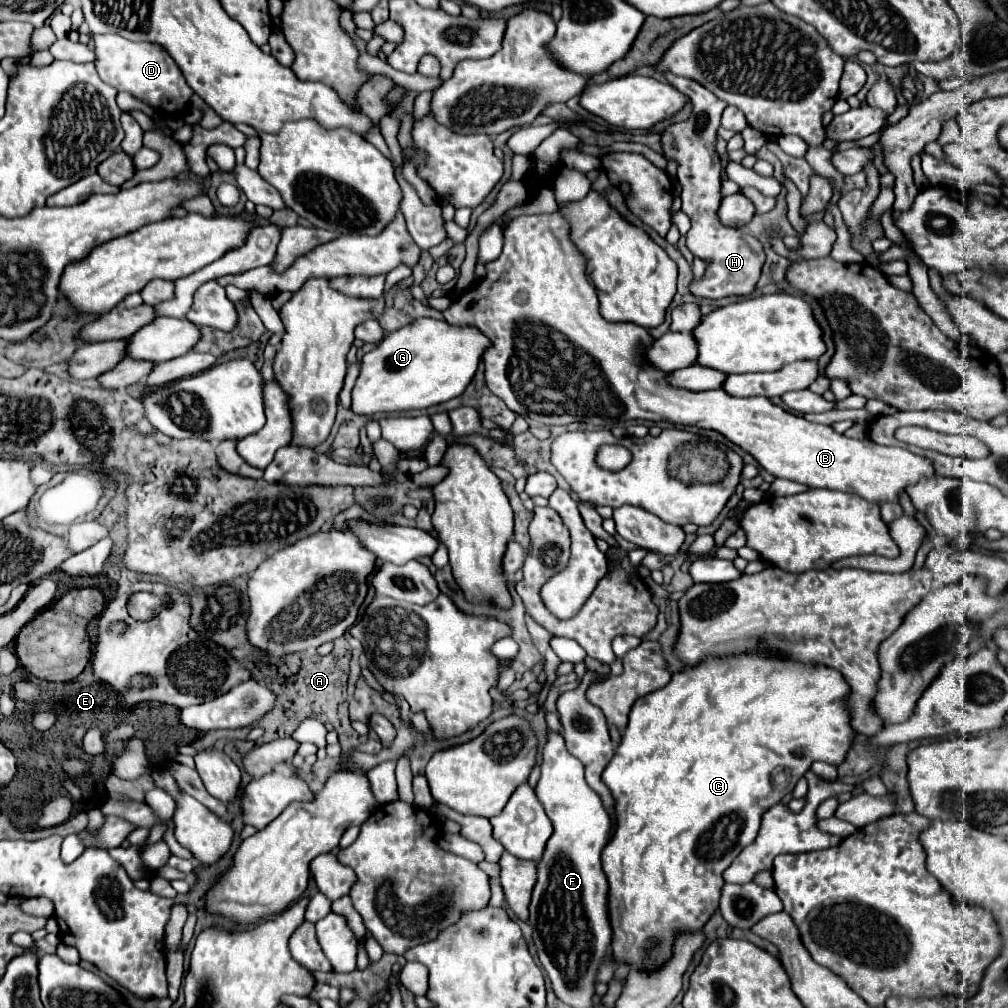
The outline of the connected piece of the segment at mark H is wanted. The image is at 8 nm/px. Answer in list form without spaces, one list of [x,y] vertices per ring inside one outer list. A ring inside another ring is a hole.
[[[664,75],[670,85],[674,85],[680,93],[690,97],[692,115],[676,125],[668,125],[660,133],[660,145],[664,159],[672,159],[678,163],[676,177],[682,185],[682,211],[690,217],[692,229],[686,233],[688,249],[704,257],[706,271],[702,279],[694,279],[690,283],[690,293],[704,299],[722,299],[730,295],[750,295],[758,283],[760,269],[764,265],[764,249],[758,239],[752,235],[740,233],[738,229],[728,229],[718,219],[718,207],[722,201],[720,193],[720,171],[722,163],[716,153],[716,131],[720,127],[720,115],[726,109],[726,103],[720,101],[714,93],[706,91],[700,83],[692,83],[692,79],[682,79],[676,75]]]

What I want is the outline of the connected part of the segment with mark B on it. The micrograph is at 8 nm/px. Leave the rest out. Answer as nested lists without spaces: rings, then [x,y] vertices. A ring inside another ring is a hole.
[[[556,209],[554,213],[550,213],[550,215],[524,215],[524,217],[518,217],[518,219],[514,219],[514,221],[510,221],[508,225],[506,225],[506,229],[504,229],[504,249],[502,249],[502,255],[498,257],[498,259],[494,259],[494,261],[490,261],[490,263],[486,263],[484,265],[486,267],[486,275],[478,281],[478,283],[474,283],[474,287],[472,289],[466,289],[458,299],[454,299],[452,301],[452,305],[448,307],[448,309],[444,309],[442,311],[442,315],[444,315],[444,319],[448,321],[448,323],[452,323],[452,325],[474,325],[474,327],[478,327],[486,337],[490,337],[490,341],[492,341],[492,347],[484,353],[484,367],[486,367],[486,385],[488,385],[488,389],[490,391],[494,391],[494,395],[498,395],[514,413],[518,413],[518,415],[522,415],[522,417],[530,417],[530,419],[534,419],[534,421],[538,421],[538,423],[542,423],[542,425],[566,425],[566,423],[574,423],[574,421],[584,421],[584,423],[594,423],[596,427],[610,427],[610,425],[616,425],[616,423],[622,423],[622,421],[630,421],[630,419],[642,419],[642,421],[654,421],[654,423],[658,423],[658,421],[668,421],[668,423],[674,423],[674,425],[684,425],[684,427],[700,427],[700,429],[712,429],[712,431],[718,431],[718,433],[722,433],[724,437],[728,437],[728,441],[732,441],[734,445],[738,445],[740,449],[744,449],[746,453],[750,453],[768,473],[772,473],[774,477],[782,477],[782,479],[790,479],[790,481],[796,481],[796,483],[804,483],[804,485],[808,485],[808,487],[826,487],[826,489],[838,489],[838,491],[844,491],[844,489],[848,489],[848,491],[852,491],[852,493],[856,493],[856,495],[860,495],[860,497],[864,497],[864,499],[868,499],[868,501],[874,501],[874,503],[882,503],[882,501],[898,501],[898,493],[900,491],[904,491],[910,483],[916,483],[922,475],[934,475],[934,469],[930,467],[930,461],[928,459],[922,459],[920,455],[914,455],[914,453],[910,453],[908,449],[902,449],[902,447],[884,447],[884,445],[876,445],[874,441],[870,441],[870,439],[862,439],[862,441],[858,441],[858,439],[848,439],[846,435],[840,435],[840,433],[836,433],[832,427],[828,427],[828,425],[820,425],[820,423],[810,423],[810,421],[806,421],[804,417],[798,417],[798,415],[792,415],[792,413],[788,413],[788,411],[784,411],[782,407],[776,407],[776,405],[772,405],[766,397],[730,397],[724,389],[714,389],[714,391],[700,391],[700,393],[696,393],[696,391],[688,391],[688,389],[684,389],[684,387],[676,387],[676,385],[672,385],[672,383],[668,383],[668,375],[670,373],[666,373],[666,371],[658,371],[656,367],[652,367],[648,361],[646,361],[646,347],[648,347],[648,341],[652,339],[652,343],[654,343],[654,337],[648,333],[648,329],[644,329],[644,327],[640,327],[640,325],[634,325],[634,323],[610,323],[610,321],[606,321],[602,315],[600,315],[600,311],[598,311],[598,297],[596,297],[596,289],[590,285],[590,281],[588,281],[588,277],[586,277],[586,259],[584,259],[584,255],[578,251],[578,247],[572,243],[572,239],[570,239],[570,225],[568,225],[568,221],[564,219],[564,215]]]

